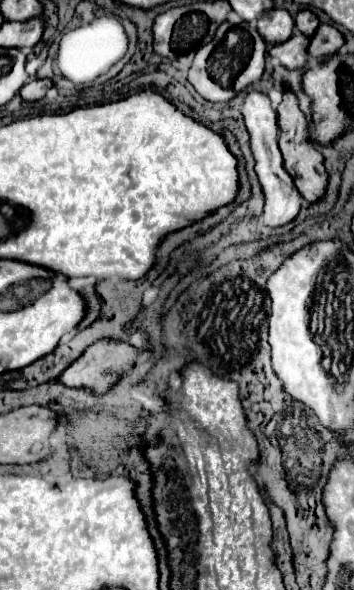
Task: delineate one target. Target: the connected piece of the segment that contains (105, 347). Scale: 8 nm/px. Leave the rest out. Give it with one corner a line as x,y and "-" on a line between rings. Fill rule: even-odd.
96,342
64,370
60,382
72,388
88,386
104,394
120,378
120,372
126,372
134,364
138,354
140,350
126,342

